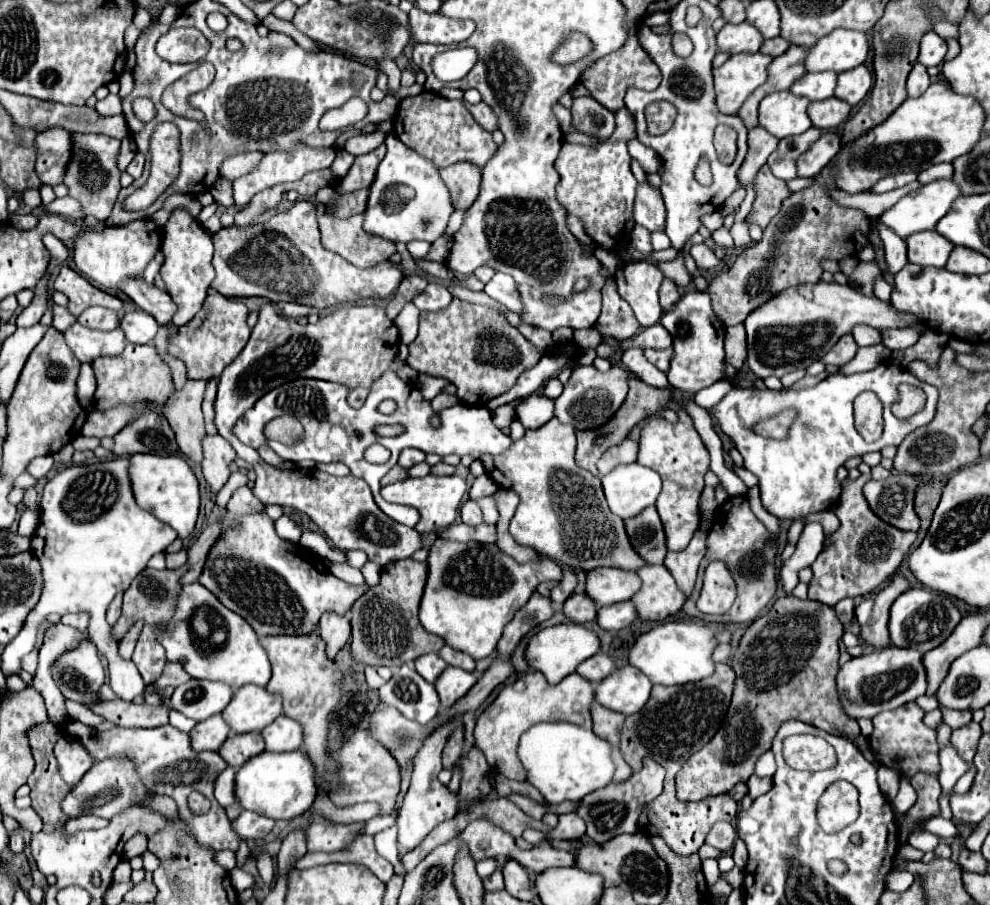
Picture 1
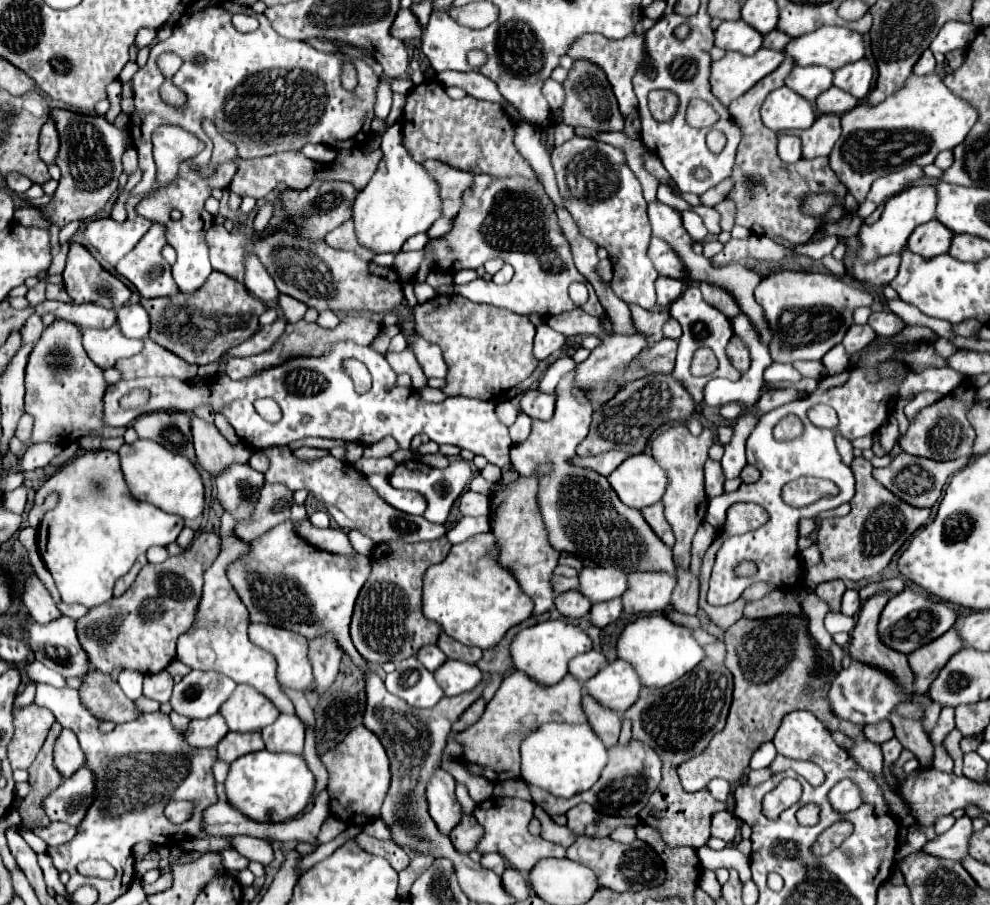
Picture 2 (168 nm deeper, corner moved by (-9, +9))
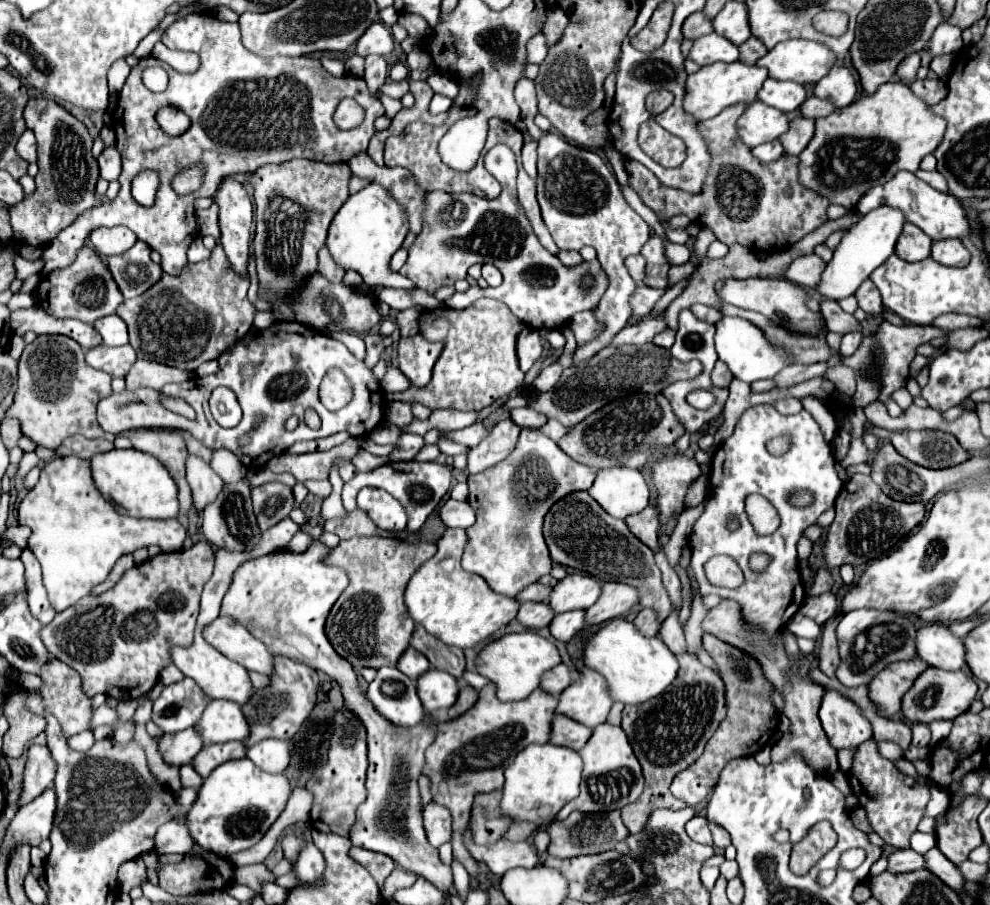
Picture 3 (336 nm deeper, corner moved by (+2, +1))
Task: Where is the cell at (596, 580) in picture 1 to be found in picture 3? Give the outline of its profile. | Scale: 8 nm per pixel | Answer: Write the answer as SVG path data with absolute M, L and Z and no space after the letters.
M575 572L551 588L549 606L555 614L569 610L587 610L587 606L593 606L593 602L597 602L599 594L601 584L595 578Z

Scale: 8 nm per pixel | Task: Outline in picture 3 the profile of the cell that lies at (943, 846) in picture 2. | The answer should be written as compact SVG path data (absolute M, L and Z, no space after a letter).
M895 850L887 856L887 872L893 874L903 874L903 872L913 872L923 868L923 856L917 854L915 850Z

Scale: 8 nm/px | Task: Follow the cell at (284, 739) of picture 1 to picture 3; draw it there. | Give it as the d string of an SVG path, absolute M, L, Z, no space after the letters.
M269 738L269 740L263 740L263 742L257 742L255 746L249 748L247 752L249 760L253 760L255 766L259 766L263 772L269 772L269 774L279 774L287 768L289 764L289 746L287 742L283 740L275 740L275 738Z

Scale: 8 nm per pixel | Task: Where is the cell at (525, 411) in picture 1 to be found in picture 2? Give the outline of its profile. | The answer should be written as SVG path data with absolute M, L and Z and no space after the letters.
M538 388L526 390L520 400L522 412L538 420L550 420L554 414L554 404L556 404L556 394L544 394Z

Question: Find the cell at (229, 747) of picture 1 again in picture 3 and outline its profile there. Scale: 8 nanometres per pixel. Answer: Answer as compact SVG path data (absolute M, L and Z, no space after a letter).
M225 742L225 744L209 744L203 746L203 750L197 754L197 758L191 762L197 774L207 778L211 770L215 770L219 764L235 758L243 758L247 754L247 748L243 742Z

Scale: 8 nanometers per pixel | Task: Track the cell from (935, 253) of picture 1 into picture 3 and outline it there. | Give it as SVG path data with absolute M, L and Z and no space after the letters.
M907 222L907 226L903 226L903 232L895 244L895 254L907 262L919 262L929 258L931 244L933 240L923 230Z

